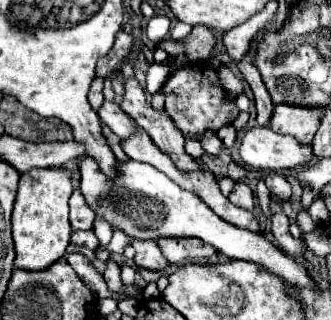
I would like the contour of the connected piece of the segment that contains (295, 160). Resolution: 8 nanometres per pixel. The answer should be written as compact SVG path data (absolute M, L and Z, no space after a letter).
M252 127L244 133L244 137L240 139L240 157L248 167L254 169L296 169L302 167L310 161L312 157L312 149L302 147L296 139L288 137L288 135L278 135L274 133L270 127Z

